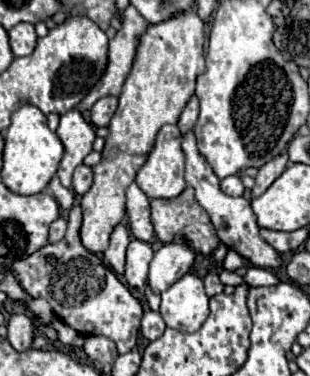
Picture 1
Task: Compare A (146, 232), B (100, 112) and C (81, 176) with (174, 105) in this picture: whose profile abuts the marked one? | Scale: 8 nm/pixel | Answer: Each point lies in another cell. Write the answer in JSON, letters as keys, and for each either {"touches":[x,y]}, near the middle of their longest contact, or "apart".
{"A":{"touches":[125,199]},"B":{"touches":[115,112]},"C":{"touches":[92,183]}}

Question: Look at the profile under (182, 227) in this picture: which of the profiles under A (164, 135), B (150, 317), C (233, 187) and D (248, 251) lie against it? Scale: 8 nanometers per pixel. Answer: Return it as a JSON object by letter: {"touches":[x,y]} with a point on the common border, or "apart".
{"A":{"touches":[169,197]},"B":"apart","C":"apart","D":{"touches":[205,211]}}

